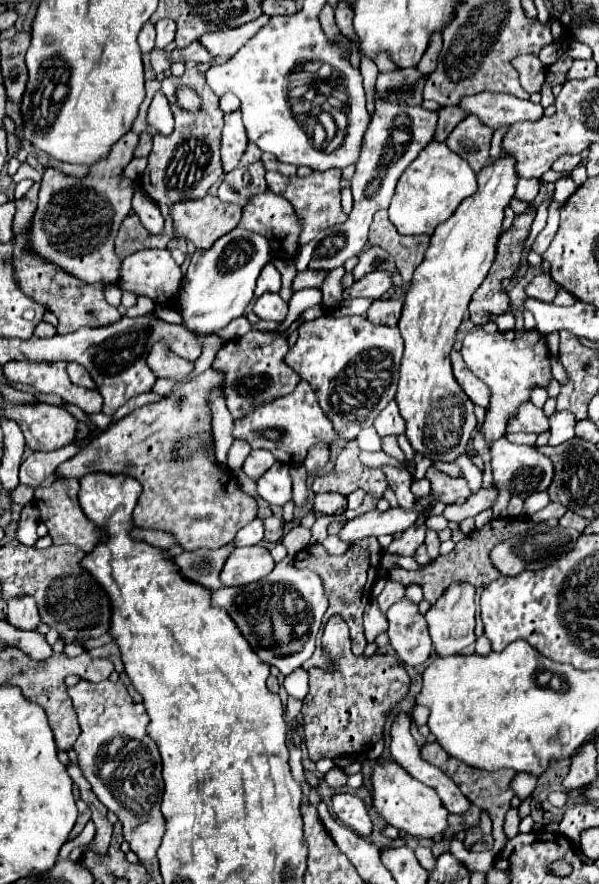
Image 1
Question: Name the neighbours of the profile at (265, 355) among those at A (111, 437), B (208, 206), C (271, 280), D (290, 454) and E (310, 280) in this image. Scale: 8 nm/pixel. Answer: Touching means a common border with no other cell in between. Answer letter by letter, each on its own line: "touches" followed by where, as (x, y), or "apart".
A: touches (220, 375)
B: apart
C: apart
D: touches (269, 402)
E: apart

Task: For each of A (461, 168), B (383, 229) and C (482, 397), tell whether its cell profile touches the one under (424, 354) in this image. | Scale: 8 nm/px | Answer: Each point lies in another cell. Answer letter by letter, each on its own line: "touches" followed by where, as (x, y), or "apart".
A: touches (459, 205)
B: touches (421, 261)
C: touches (458, 382)

